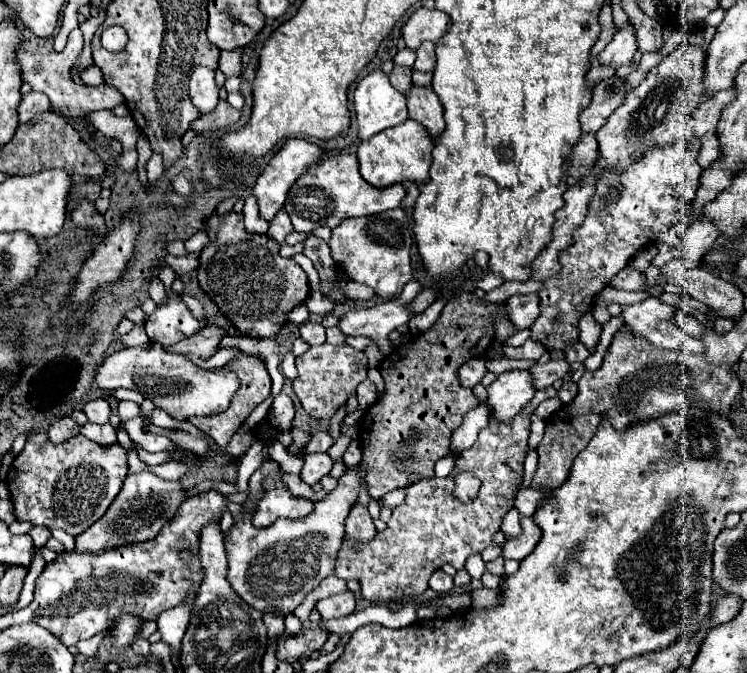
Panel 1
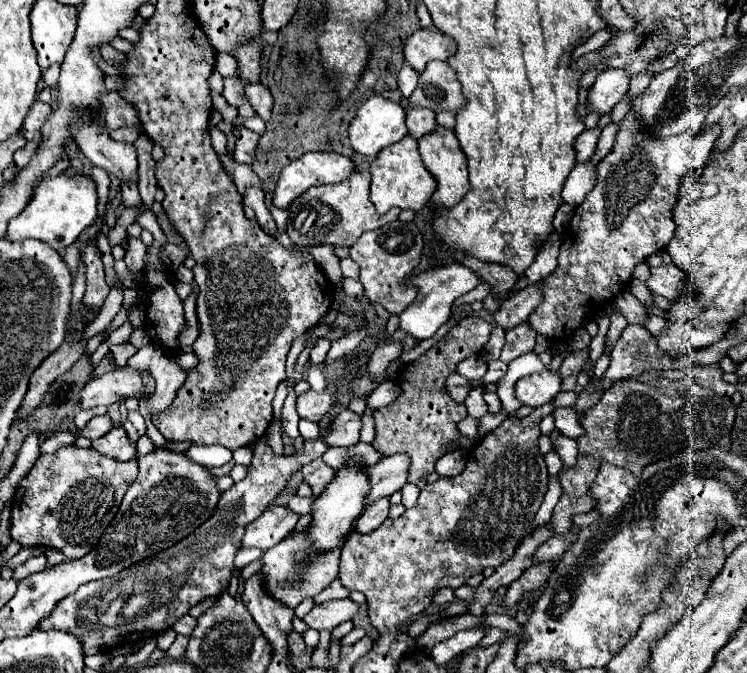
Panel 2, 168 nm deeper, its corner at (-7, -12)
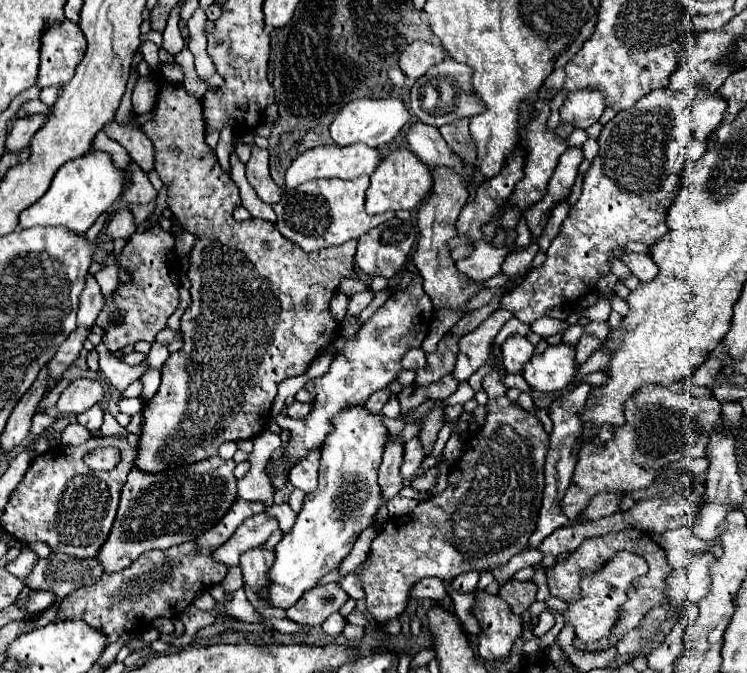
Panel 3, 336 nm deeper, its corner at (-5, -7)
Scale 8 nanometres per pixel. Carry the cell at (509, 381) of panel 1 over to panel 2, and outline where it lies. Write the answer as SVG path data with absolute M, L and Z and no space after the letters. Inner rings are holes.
M542 370L530 376L524 376L516 382L516 398L528 406L542 406L552 402L560 392L560 374L554 370Z

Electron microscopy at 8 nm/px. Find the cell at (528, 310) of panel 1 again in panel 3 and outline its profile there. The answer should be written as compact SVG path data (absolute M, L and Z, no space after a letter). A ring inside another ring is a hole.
M510 335L502 345L504 367L508 373L520 373L522 365L526 365L532 357L534 345L524 335Z

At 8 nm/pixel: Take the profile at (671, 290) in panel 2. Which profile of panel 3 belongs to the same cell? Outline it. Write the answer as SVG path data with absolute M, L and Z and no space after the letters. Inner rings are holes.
M626 253L622 255L622 261L640 281L652 281L654 277L658 277L658 265L646 253Z

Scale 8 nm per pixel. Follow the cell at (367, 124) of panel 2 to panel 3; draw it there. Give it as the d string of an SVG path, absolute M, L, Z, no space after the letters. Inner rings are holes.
M384 97L384 99L356 99L350 101L332 121L330 125L330 135L336 141L336 145L354 145L354 143L366 143L368 147L378 147L390 143L400 129L406 125L410 119L404 103L396 97Z

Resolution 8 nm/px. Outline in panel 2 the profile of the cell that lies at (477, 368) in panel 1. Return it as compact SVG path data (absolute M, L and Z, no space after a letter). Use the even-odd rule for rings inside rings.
M454 372L452 376L448 376L446 380L446 392L452 400L456 402L464 402L464 398L468 396L470 388L468 388L468 380L464 376L460 376L458 372Z

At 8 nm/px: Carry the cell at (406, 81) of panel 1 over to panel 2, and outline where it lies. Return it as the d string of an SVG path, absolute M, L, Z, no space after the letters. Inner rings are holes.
M406 108L406 124L408 124L408 134L416 140L436 130L434 112L426 108Z

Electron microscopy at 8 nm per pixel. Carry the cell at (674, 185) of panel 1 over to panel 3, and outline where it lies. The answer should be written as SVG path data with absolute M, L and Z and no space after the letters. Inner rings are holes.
M656 89L608 121L598 137L600 151L584 175L584 191L564 219L560 233L548 247L548 259L544 265L532 269L516 289L502 297L502 309L512 311L522 323L532 325L536 319L546 317L550 309L562 307L564 303L577 304L578 299L593 289L602 277L610 275L610 265L614 259L612 251L616 247L626 247L630 241L640 241L650 247L662 235L666 235L666 211L678 193L684 167L690 163L692 155L706 151L708 137L720 125L724 111L726 103L722 103L718 95L694 95L694 91L686 91L686 95L670 95L670 91Z

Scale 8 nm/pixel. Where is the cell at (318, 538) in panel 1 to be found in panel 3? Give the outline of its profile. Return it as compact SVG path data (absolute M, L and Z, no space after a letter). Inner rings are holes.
M414 437L412 441L404 443L404 455L402 455L402 465L400 465L400 475L404 481L412 479L422 463L424 455L422 455L422 447L418 443L418 439Z

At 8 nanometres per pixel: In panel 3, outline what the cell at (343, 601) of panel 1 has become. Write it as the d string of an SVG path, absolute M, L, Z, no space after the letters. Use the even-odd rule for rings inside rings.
M328 583L322 587L314 587L314 591L306 591L302 599L294 607L286 611L288 619L300 625L322 625L332 613L336 613L350 597L340 589L338 583Z

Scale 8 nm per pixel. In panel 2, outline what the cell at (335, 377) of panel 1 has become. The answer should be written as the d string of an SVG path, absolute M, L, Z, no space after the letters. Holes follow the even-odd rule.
M336 384L326 386L324 392L308 390L306 394L298 396L298 400L296 400L298 416L304 420L310 420L310 422L320 422L320 418L334 404L334 396L336 396Z

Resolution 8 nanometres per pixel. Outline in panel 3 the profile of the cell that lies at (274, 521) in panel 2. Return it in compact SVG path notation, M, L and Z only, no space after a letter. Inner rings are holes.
M266 511L264 513L258 513L254 517L248 517L238 529L236 533L220 547L214 551L214 559L232 567L232 565L238 565L238 559L244 551L248 549L254 549L254 547L260 547L268 541L268 537L278 531L280 525L278 525L278 519L268 515Z

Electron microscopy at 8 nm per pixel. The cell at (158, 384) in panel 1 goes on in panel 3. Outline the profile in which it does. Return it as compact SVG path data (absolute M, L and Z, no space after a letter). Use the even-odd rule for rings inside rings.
M74 379L60 395L56 407L64 415L78 415L104 399L104 387L98 379Z

